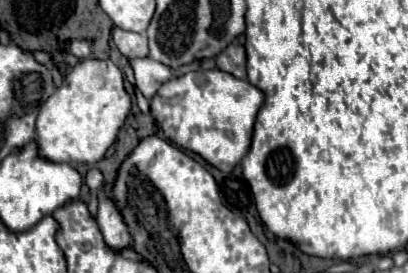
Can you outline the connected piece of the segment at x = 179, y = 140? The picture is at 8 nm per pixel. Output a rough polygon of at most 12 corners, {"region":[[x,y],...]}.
{"region":[[221,69],[161,85],[151,115],[177,147],[231,173],[265,95]]}

